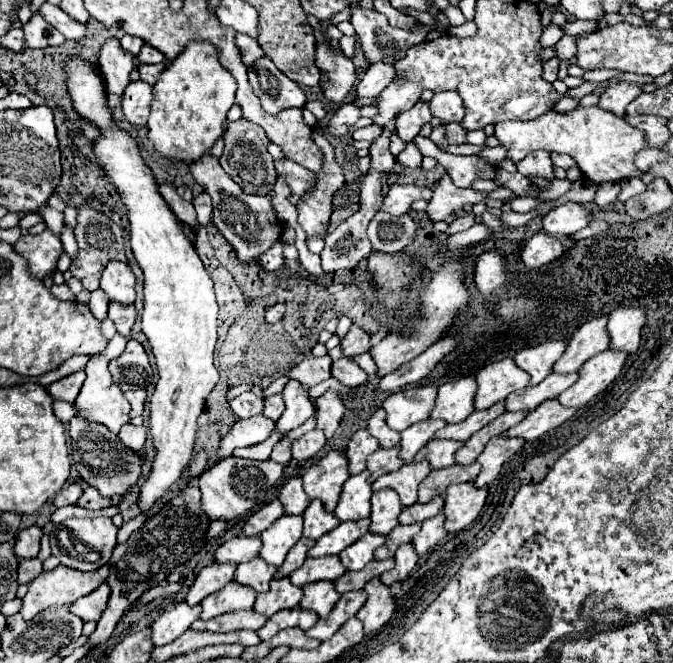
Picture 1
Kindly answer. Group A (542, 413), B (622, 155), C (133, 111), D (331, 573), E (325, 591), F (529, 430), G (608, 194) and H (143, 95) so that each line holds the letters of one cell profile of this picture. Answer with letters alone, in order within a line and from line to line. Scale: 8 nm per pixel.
A F
B
C H
D
E
G

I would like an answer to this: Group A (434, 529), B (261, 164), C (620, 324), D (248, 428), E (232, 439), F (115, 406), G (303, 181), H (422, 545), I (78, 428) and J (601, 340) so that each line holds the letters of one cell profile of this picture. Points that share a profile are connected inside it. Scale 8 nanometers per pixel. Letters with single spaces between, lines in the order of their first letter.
A H
B
C
D E
F
G
I
J

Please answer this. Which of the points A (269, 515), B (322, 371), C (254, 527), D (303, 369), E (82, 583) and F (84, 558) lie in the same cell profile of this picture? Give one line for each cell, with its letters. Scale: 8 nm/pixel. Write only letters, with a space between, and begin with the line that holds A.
A C
B D
E
F

